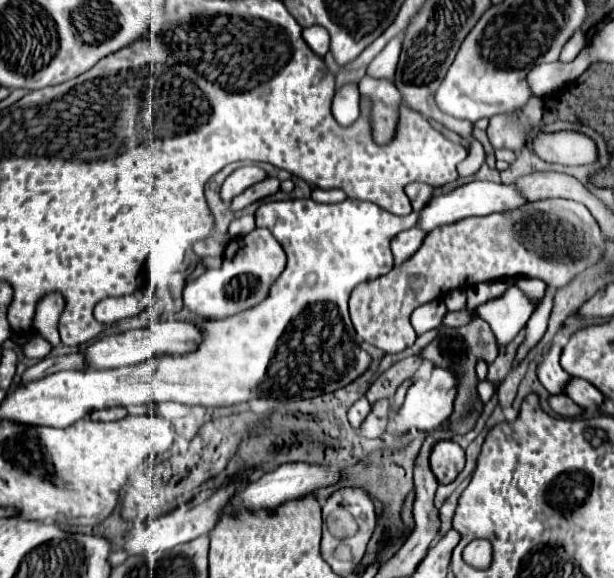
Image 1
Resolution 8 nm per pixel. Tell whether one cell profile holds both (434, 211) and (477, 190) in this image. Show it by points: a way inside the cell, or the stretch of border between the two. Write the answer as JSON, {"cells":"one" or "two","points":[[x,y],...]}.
{"cells":"one","points":[[459,202]]}

